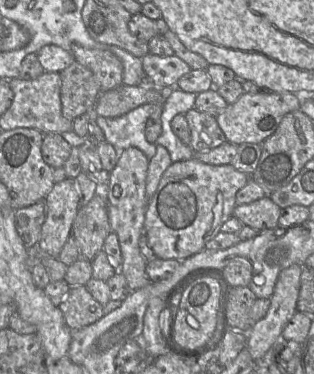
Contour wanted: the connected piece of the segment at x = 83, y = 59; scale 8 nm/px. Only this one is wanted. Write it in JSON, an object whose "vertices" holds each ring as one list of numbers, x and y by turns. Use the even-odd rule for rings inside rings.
{"vertices":[[72,44,71,54,76,62,92,71,99,82,101,93,123,85,123,64,111,51]]}

